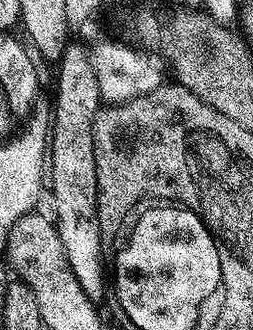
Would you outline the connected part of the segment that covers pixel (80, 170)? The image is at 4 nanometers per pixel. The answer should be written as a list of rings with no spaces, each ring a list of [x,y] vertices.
[[[69,43],[67,47],[65,47],[65,50],[63,54],[61,54],[59,61],[58,61],[58,67],[60,67],[60,73],[56,76],[56,117],[51,117],[50,120],[50,159],[47,161],[46,164],[46,172],[47,175],[50,177],[50,184],[52,180],[52,204],[54,207],[56,207],[56,216],[54,215],[54,223],[56,225],[56,229],[58,230],[58,234],[62,238],[62,246],[66,250],[66,258],[70,262],[70,270],[74,270],[74,278],[78,278],[78,286],[82,286],[82,290],[86,292],[88,297],[92,299],[94,302],[100,302],[100,299],[104,296],[104,266],[106,268],[106,259],[105,254],[102,246],[102,234],[100,233],[100,223],[98,222],[98,210],[96,209],[96,191],[98,190],[98,178],[96,177],[96,163],[94,162],[94,118],[96,117],[96,113],[100,111],[102,107],[102,101],[100,98],[100,91],[98,90],[98,80],[94,78],[94,70],[92,69],[92,59],[89,56],[89,53],[87,52],[86,48],[83,48],[80,44],[73,44]]]

